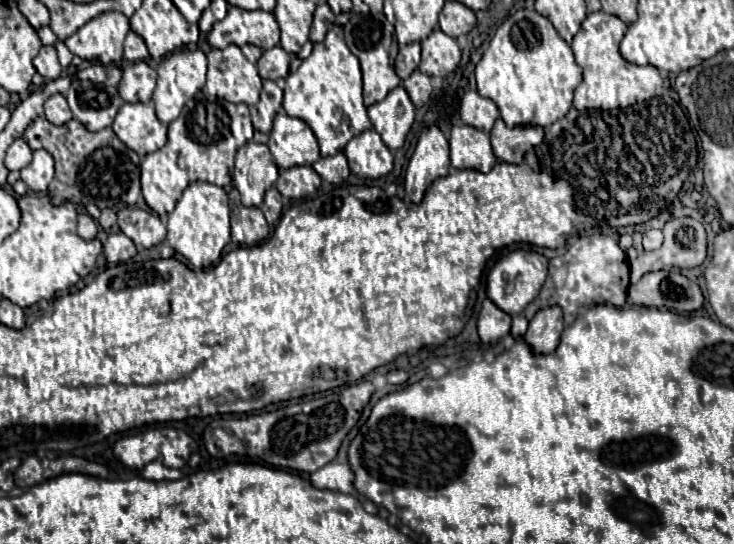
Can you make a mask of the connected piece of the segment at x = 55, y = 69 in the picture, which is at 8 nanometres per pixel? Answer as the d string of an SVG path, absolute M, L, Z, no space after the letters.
M42 46L38 56L34 58L34 68L46 78L56 80L62 74L62 66L58 62L58 52L54 46Z

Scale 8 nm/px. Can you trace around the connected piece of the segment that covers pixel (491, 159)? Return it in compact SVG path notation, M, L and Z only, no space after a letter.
M454 126L450 136L450 160L454 168L490 172L496 164L496 156L490 146L490 136L474 126Z

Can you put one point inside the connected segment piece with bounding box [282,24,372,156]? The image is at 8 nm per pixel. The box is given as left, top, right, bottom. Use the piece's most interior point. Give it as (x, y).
(326, 91)

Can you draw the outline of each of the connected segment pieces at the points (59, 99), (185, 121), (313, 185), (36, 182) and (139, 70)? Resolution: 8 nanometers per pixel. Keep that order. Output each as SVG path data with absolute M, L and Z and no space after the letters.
M54 94L44 102L44 114L52 124L66 124L72 118L70 106L62 94Z
M208 98L190 100L182 108L182 114L170 122L166 146L148 154L140 164L142 196L156 214L168 216L190 182L206 180L218 186L230 186L232 176L226 164L222 142L235 137L237 147L240 148L253 138L254 128L246 104L222 102L222 105L225 110L218 102L208 102Z
M294 166L280 170L276 188L284 198L304 198L314 194L322 184L320 174L312 166Z
M36 150L34 160L20 170L22 180L28 184L34 192L46 192L48 184L54 178L54 158L46 150Z
M134 62L122 70L118 92L126 102L150 102L156 88L156 70L146 62Z

